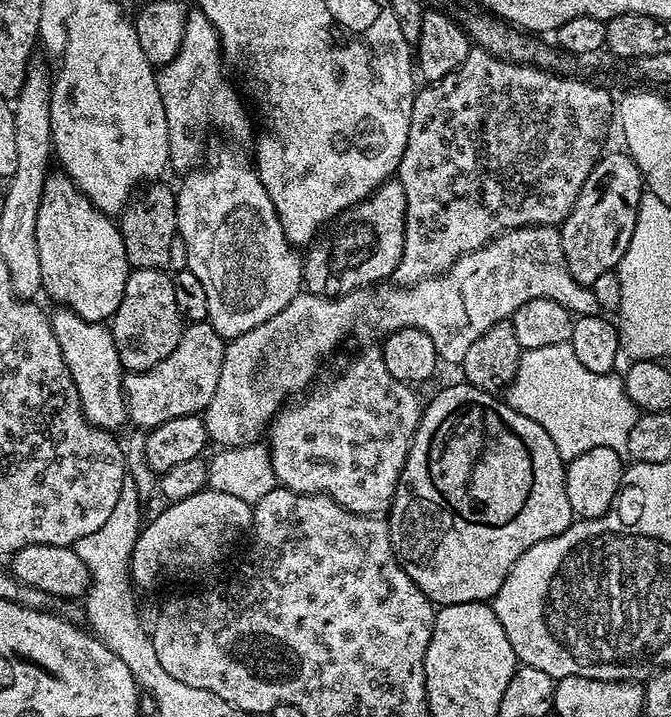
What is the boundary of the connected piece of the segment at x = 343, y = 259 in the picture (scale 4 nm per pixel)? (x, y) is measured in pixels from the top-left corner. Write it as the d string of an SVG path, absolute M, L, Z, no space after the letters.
M389 178L368 197L347 213L349 222L358 222L362 228L362 248L354 248L354 238L348 236L340 242L350 228L335 229L331 237L332 254L328 264L328 280L325 291L332 296L347 296L349 292L359 292L370 288L370 284L391 277L404 253L406 234L406 190L402 190L399 179Z

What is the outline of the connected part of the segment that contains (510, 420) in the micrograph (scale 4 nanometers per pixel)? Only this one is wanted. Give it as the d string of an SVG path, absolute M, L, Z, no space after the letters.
M459 382L460 384L452 384L449 388L444 388L432 401L427 401L426 407L423 409L420 417L420 425L416 427L416 432L412 435L412 444L408 448L408 458L404 463L404 470L400 475L400 485L396 488L396 497L392 499L392 507L386 516L388 533L390 534L390 542L392 549L396 555L396 560L404 567L404 573L407 574L412 581L420 587L421 592L432 601L433 605L443 606L445 604L474 604L477 602L491 601L492 597L498 594L498 590L502 586L502 582L506 582L506 578L512 573L512 568L518 562L518 558L522 558L522 554L526 554L526 550L530 550L530 546L538 546L538 542L546 542L550 538L554 538L558 534L562 534L574 522L572 507L570 506L570 498L566 494L566 482L564 481L564 473L566 471L566 462L558 454L558 450L554 446L554 442L550 442L550 434L546 434L546 430L542 430L542 426L538 426L538 422L534 422L530 418L526 418L522 414L518 414L503 399L497 398L493 393L486 392L482 388L475 388L473 384L467 382Z

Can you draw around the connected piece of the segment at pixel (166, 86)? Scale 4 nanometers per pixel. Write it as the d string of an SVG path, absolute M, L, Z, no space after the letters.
M189 11L177 56L156 72L156 85L168 127L168 163L171 171L188 174L197 167L195 164L204 152L203 136L207 134L208 128L217 128L232 140L248 140L252 136L248 112L244 109L235 86L224 73L223 59L225 57L222 55L216 27L204 12Z

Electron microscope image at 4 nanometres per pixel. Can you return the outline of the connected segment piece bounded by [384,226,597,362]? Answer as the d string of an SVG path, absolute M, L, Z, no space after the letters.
M552 226L501 231L483 248L459 256L447 272L400 291L404 292L392 292L384 300L384 312L392 323L391 327L417 327L416 312L412 312L412 308L424 308L424 312L432 312L440 324L432 328L432 320L424 320L424 316L420 316L418 327L430 334L436 355L441 361L463 361L464 352L470 350L470 346L478 342L486 330L495 324L511 321L518 306L534 298L550 298L576 316L591 316L597 311L596 299L591 296L589 289L570 274L559 231Z

